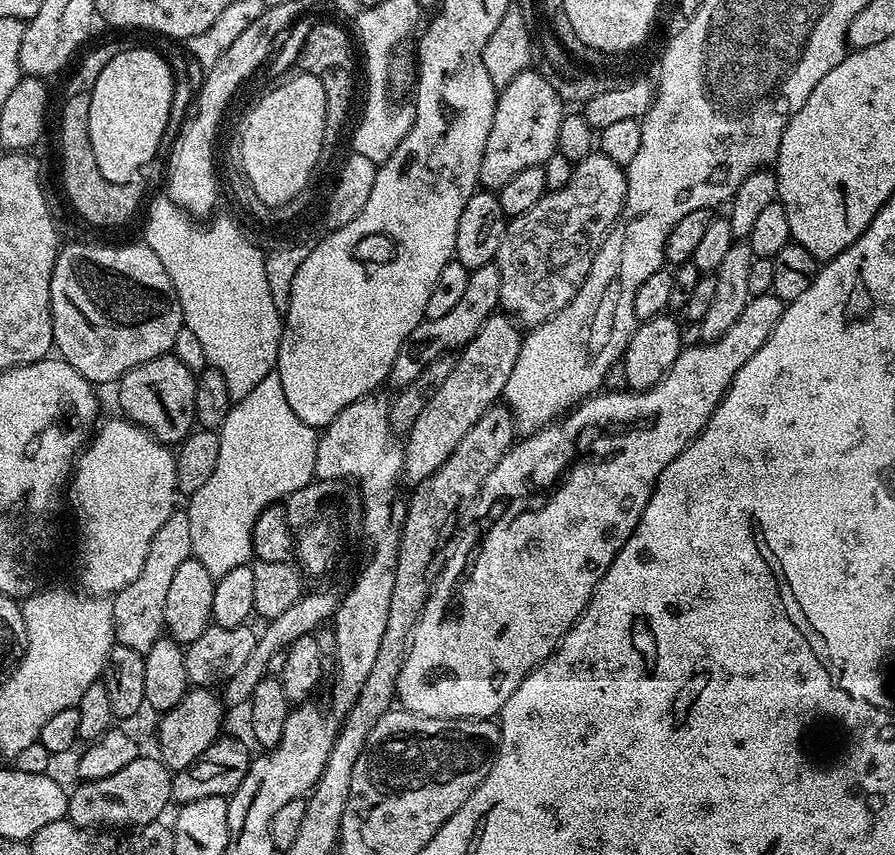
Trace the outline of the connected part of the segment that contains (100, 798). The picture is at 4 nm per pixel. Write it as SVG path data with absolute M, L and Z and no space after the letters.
M139 755L109 777L81 781L68 797L68 819L80 828L133 828L155 823L172 800L171 770L159 758Z

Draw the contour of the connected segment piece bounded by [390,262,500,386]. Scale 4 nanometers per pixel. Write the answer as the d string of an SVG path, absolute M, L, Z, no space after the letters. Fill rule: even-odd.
M495 262L471 269L466 294L462 294L458 306L454 306L450 314L442 314L442 318L425 319L418 326L414 326L410 338L406 338L402 350L398 350L398 358L392 367L391 383L396 383L396 386L410 384L422 374L422 370L435 365L439 356L463 349L464 345L469 344L479 334L486 318L497 311L499 302L500 271Z

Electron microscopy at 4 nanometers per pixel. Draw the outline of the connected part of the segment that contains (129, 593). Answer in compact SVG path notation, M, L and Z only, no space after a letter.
M187 511L172 512L166 524L155 534L150 550L143 562L142 573L128 587L115 593L112 600L115 636L117 643L147 653L154 642L161 639L164 632L164 616L167 599L167 588L182 562L191 559L192 543L190 542L190 520Z

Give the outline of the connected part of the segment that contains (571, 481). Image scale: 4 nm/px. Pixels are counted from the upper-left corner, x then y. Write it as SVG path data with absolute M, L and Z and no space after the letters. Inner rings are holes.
M771 292L753 296L749 299L746 310L738 314L738 322L734 322L717 340L696 342L693 348L681 347L678 358L670 366L668 373L653 388L623 390L624 392L600 390L595 395L582 400L563 418L557 418L532 435L525 435L513 443L498 462L498 466L494 466L479 496L471 505L472 521L465 528L463 525L459 529L455 537L456 545L454 540L451 545L452 553L449 554L440 577L437 580L435 577L434 587L429 591L428 600L424 603L422 614L414 626L408 642L408 652L404 656L402 670L398 674L396 683L396 700L401 709L443 720L483 720L495 717L500 708L506 706L510 694L518 690L521 682L528 677L528 673L554 652L564 635L576 625L585 606L590 602L592 592L598 586L602 574L606 574L606 570L638 526L640 512L646 506L652 487L658 482L662 470L666 470L666 466L670 466L670 462L674 462L674 458L678 458L678 454L682 454L688 443L703 430L706 422L714 414L714 410L720 405L725 392L732 385L732 379L736 377L738 370L742 370L748 359L758 354L758 350L762 350L766 338L770 338L774 326L778 326L782 318L785 307L785 301L779 300Z

